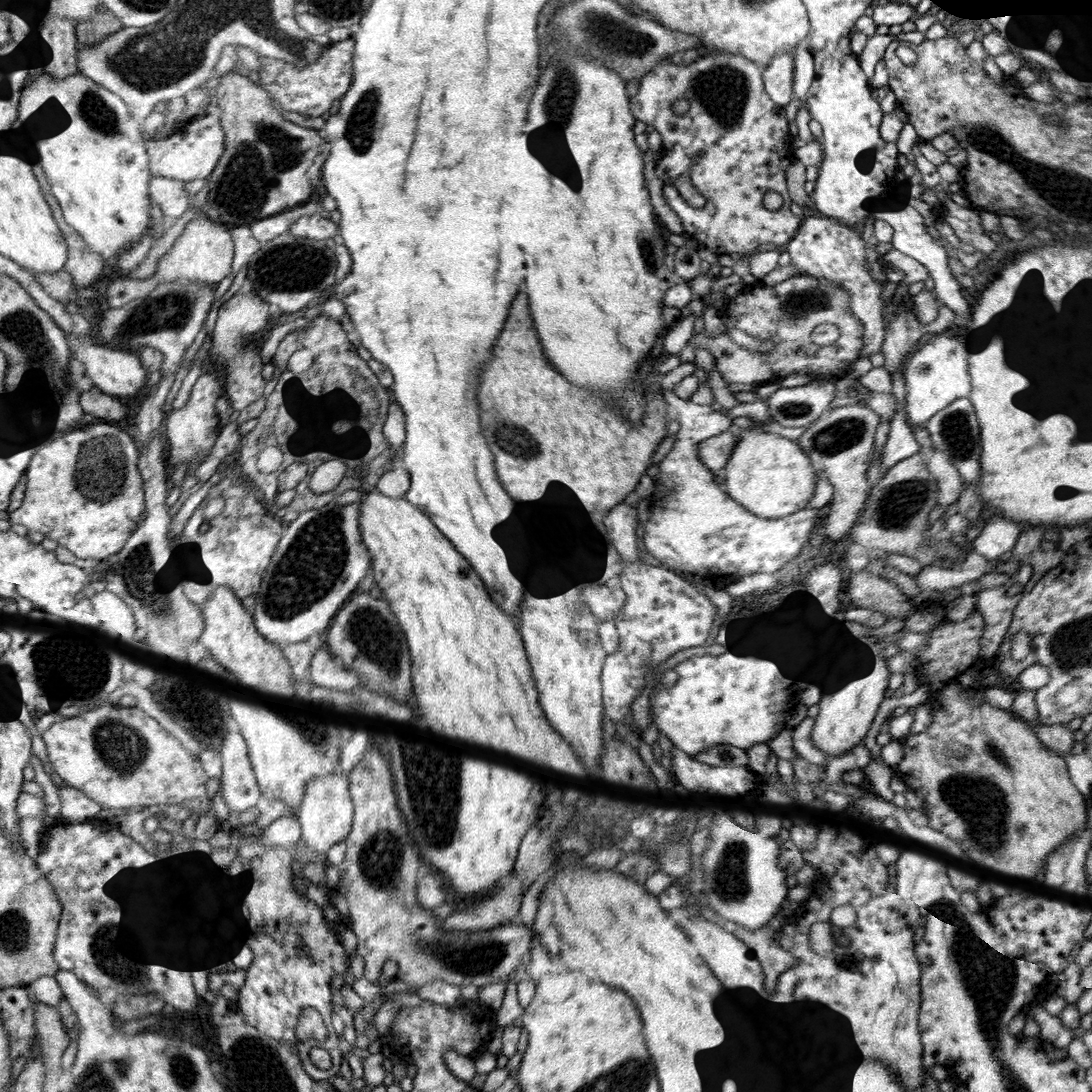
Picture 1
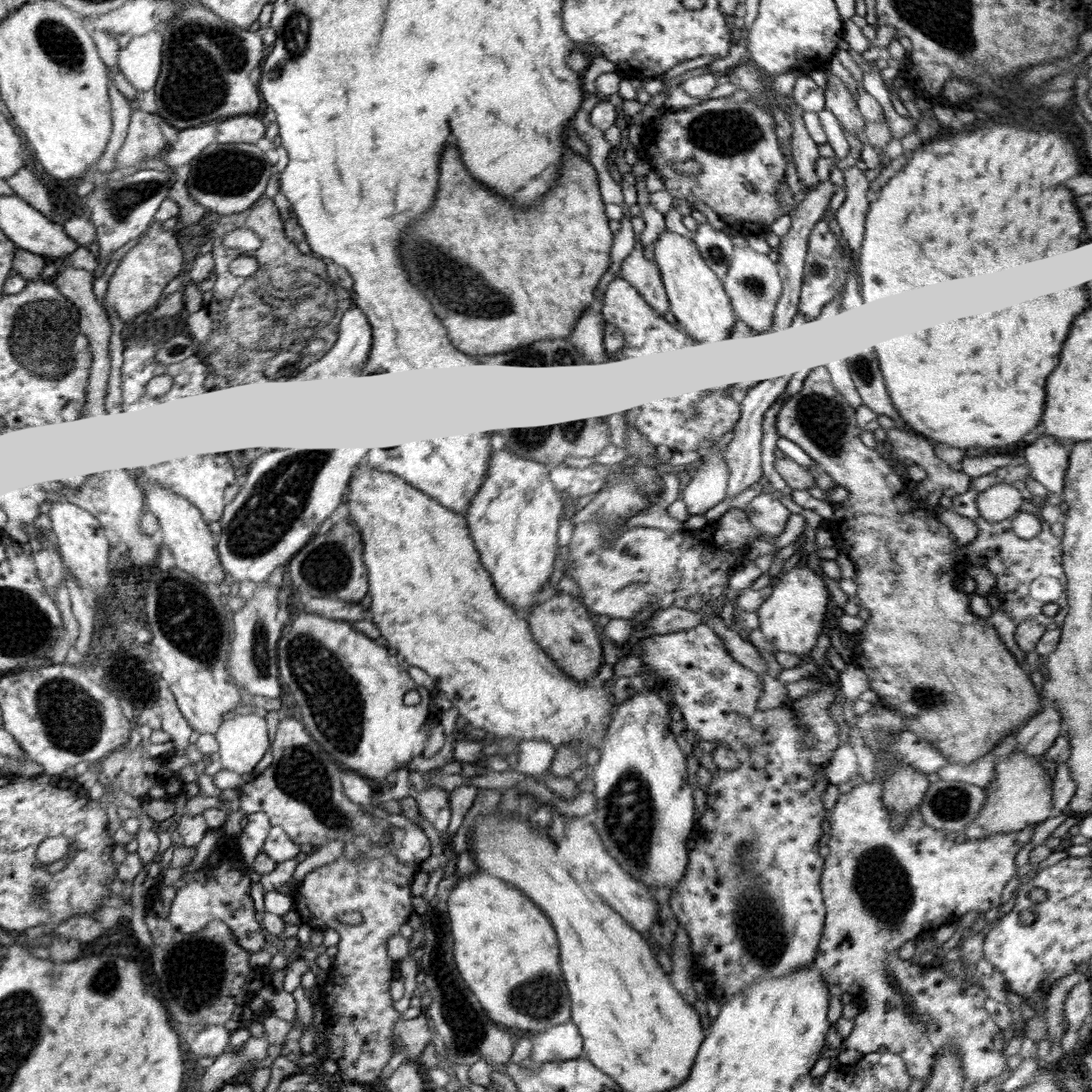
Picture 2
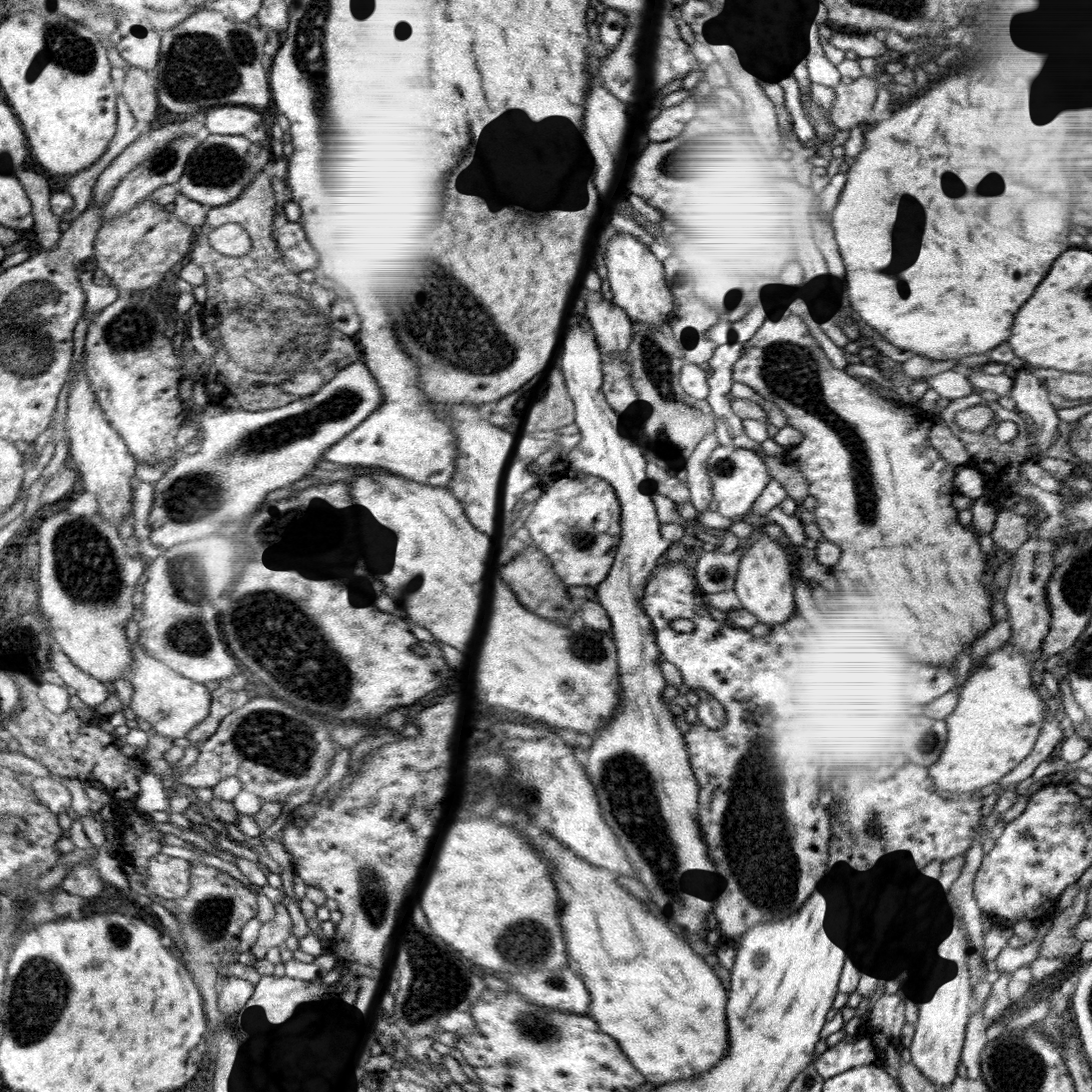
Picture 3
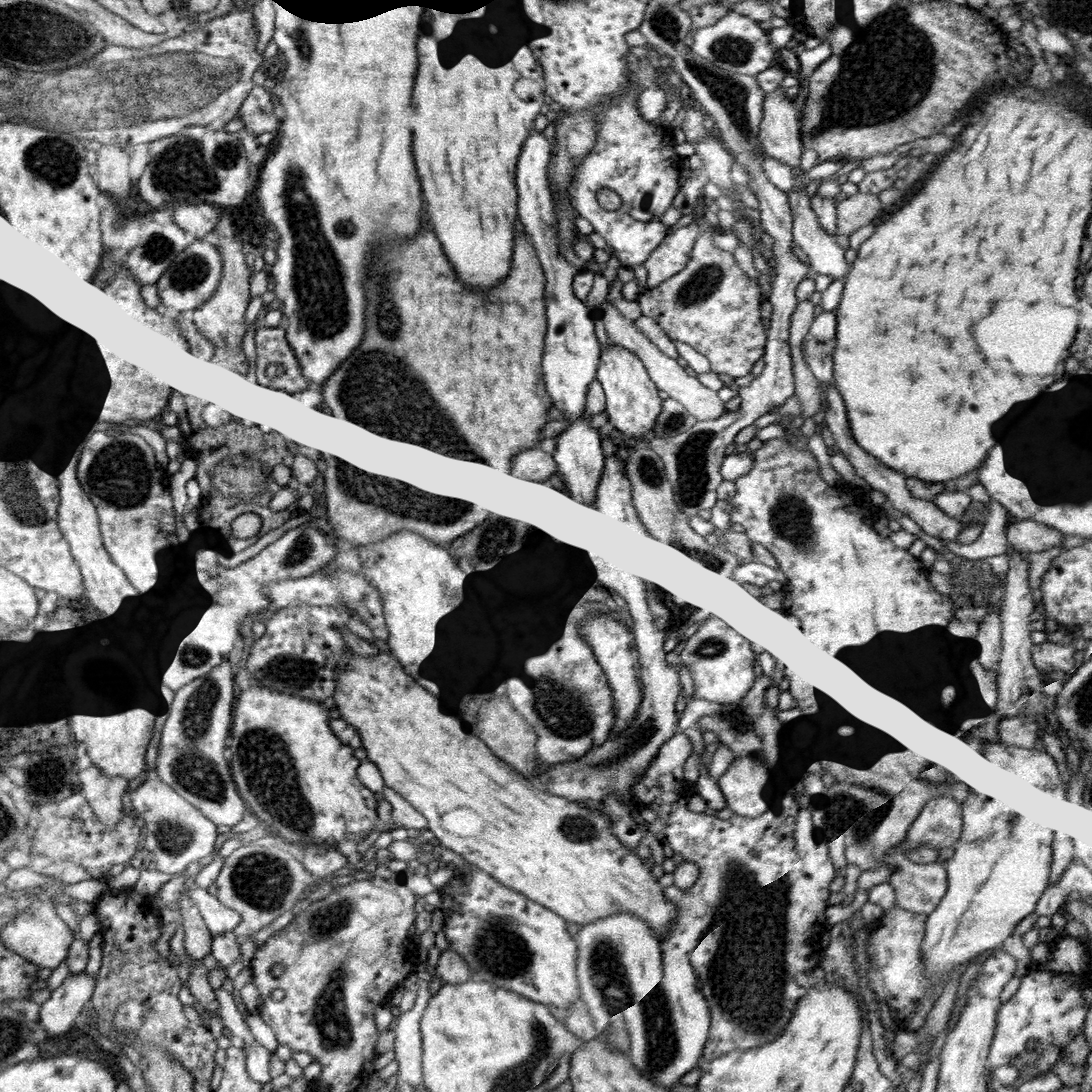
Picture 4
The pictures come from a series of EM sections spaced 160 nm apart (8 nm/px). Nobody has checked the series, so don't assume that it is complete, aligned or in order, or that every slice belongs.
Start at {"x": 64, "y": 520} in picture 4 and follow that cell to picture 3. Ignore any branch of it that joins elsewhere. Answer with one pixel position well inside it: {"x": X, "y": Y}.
{"x": 108, "y": 469}

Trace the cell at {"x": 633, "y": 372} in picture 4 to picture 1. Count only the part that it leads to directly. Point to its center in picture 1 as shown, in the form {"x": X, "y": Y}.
{"x": 766, "y": 474}

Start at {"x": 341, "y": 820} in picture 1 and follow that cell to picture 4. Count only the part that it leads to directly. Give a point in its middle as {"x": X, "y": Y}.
{"x": 177, "y": 834}

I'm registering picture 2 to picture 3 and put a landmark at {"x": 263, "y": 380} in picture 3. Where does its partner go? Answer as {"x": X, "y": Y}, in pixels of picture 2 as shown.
{"x": 277, "y": 351}

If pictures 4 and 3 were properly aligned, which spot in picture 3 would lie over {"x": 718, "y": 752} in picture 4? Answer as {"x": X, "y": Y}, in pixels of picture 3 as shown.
{"x": 729, "y": 568}

